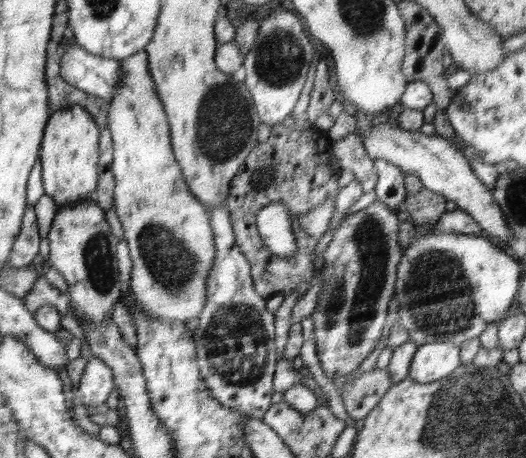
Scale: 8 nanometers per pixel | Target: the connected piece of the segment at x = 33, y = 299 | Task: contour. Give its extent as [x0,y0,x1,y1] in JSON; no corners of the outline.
[23,277,69,316]

